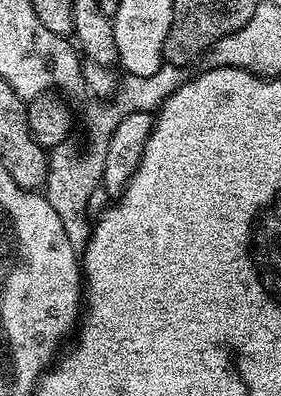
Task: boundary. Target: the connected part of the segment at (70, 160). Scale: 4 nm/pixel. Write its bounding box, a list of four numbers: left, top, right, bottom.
[43,63,183,251]

